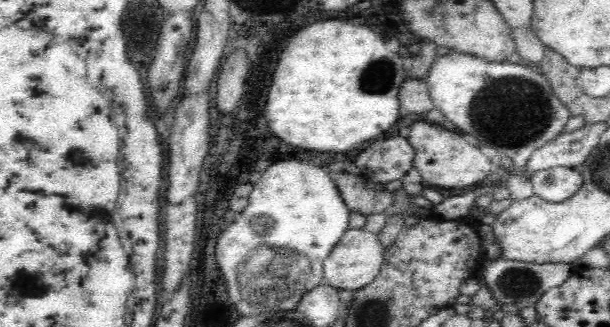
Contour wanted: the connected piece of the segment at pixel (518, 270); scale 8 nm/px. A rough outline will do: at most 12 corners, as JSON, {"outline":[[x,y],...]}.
{"outline":[[482,262],[501,305],[530,307],[572,275],[572,263]]}

